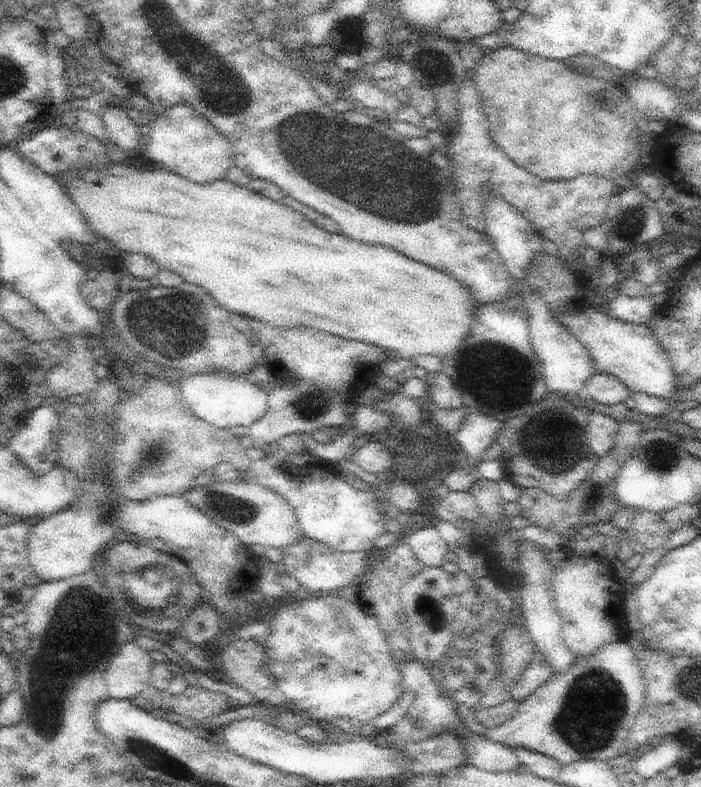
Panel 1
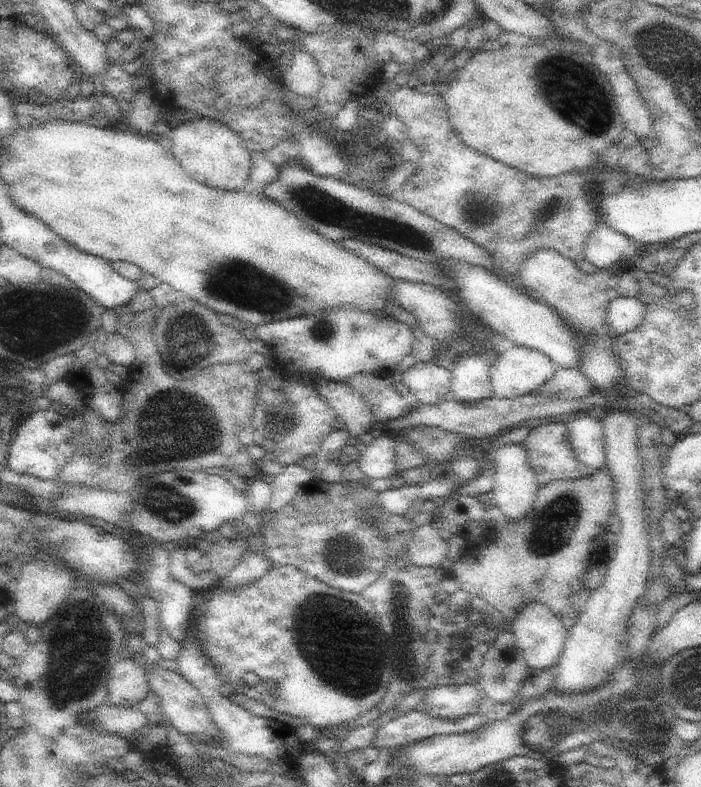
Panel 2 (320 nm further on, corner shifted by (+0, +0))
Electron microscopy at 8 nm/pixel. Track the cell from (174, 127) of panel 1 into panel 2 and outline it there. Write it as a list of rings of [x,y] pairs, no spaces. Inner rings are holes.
[[[210,117],[186,121],[169,136],[173,141],[173,155],[195,181],[225,191],[251,188],[251,170],[254,166],[252,154],[240,135],[222,121],[216,122]]]

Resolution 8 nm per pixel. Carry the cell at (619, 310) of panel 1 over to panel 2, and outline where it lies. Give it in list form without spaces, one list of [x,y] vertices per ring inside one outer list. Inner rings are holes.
[[[622,297],[609,302],[608,324],[615,336],[626,334],[644,322],[647,306],[638,298]]]

